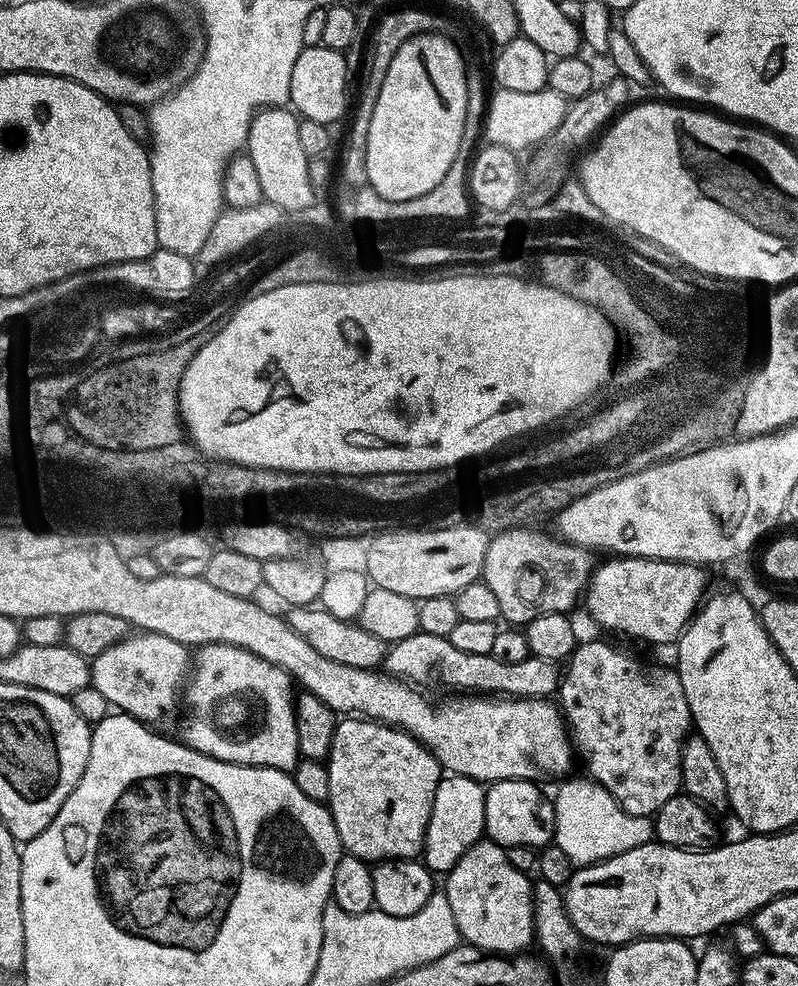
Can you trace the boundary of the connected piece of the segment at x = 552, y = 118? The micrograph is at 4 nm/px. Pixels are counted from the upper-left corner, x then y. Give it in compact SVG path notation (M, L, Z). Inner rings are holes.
M547 87L530 94L522 94L522 90L496 90L493 93L482 125L488 144L506 146L511 152L520 154L523 153L523 148L531 149L543 144L563 120L566 101L553 88Z

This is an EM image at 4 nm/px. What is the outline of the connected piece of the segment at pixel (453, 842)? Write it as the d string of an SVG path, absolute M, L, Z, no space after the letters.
M445 775L439 782L427 823L422 862L436 874L446 874L485 835L485 787L469 776Z

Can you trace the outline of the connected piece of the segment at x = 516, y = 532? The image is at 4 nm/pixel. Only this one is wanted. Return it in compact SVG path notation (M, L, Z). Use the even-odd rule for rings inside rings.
M535 527L511 528L508 532L497 532L488 541L482 579L486 586L498 598L500 615L512 626L527 626L538 614L571 613L576 603L581 603L588 582L594 571L593 553L589 549L569 544L567 540L555 535L547 536L544 532L535 532Z

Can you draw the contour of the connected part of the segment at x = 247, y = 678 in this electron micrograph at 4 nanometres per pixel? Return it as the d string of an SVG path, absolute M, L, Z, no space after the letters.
M201 644L195 649L194 663L182 700L188 703L188 721L184 724L183 743L207 756L218 758L231 764L253 764L256 768L277 768L291 773L302 757L298 750L298 730L296 715L292 709L294 703L294 681L288 673L229 644Z

